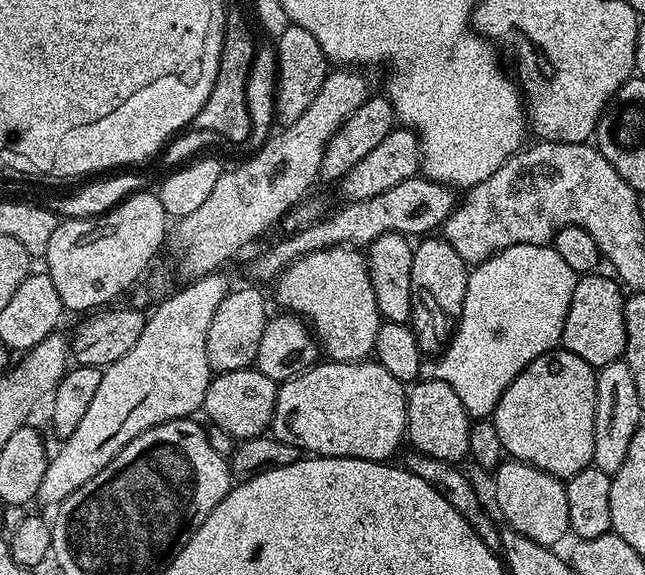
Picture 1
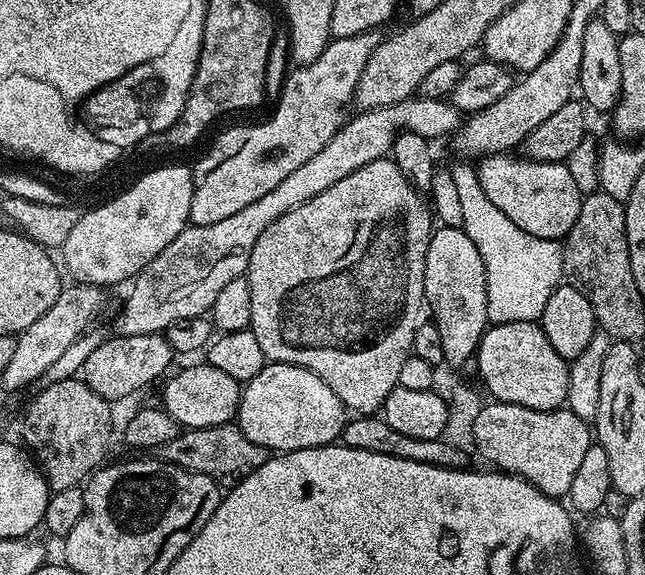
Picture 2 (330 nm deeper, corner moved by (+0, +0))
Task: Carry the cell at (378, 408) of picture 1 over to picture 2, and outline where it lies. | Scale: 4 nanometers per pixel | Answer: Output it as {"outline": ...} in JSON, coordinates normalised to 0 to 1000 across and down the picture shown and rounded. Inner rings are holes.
{"outline":[[[416,630],[394,659],[377,670],[369,736],[388,769],[412,776],[417,788],[439,790],[522,770],[536,736],[536,711],[524,685],[493,650],[460,633]]]}

